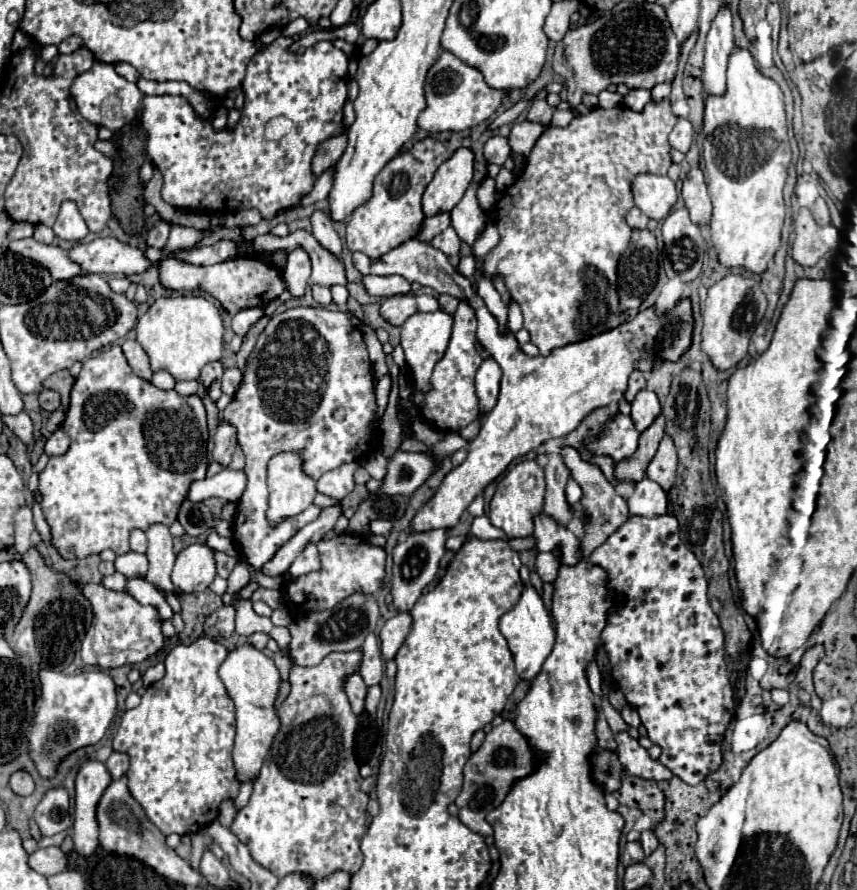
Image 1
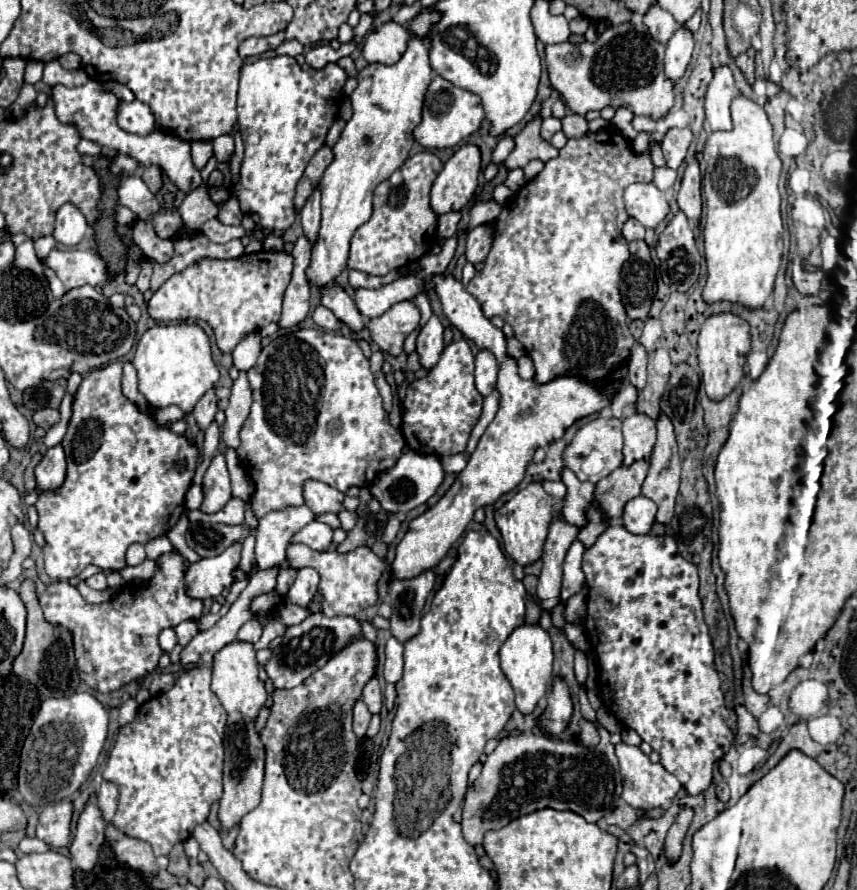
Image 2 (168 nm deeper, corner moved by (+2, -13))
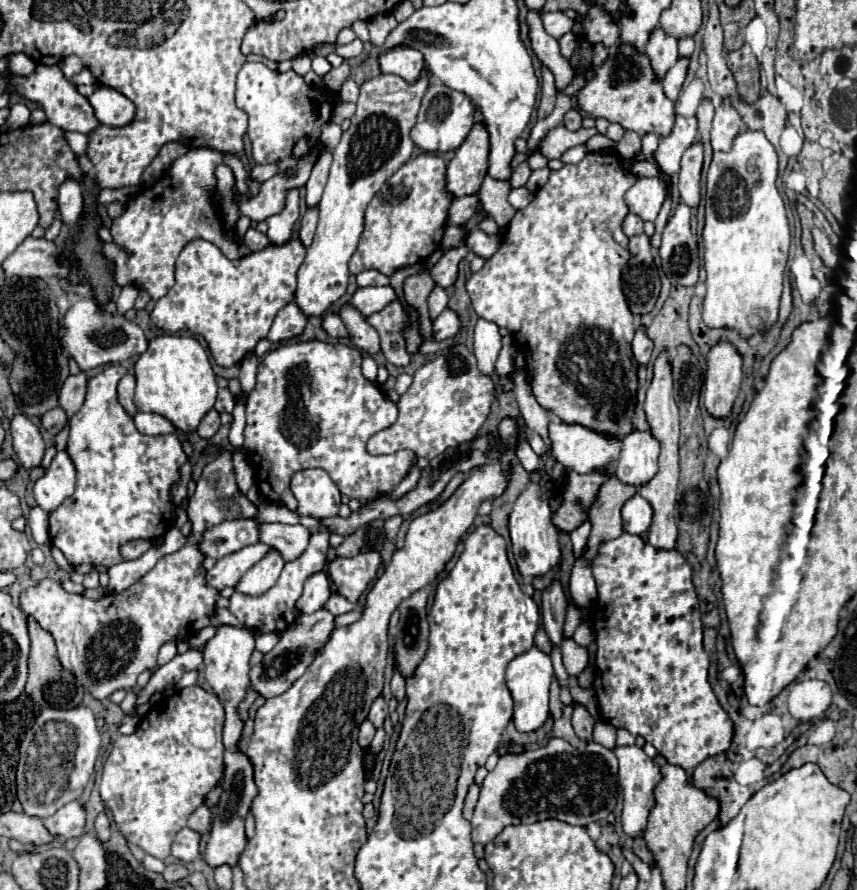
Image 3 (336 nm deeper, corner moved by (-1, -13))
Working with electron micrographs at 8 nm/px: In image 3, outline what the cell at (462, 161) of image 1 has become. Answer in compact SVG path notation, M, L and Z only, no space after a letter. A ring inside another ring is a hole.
M476 122L464 144L456 150L456 156L448 164L446 188L454 198L480 190L480 184L488 172L488 138L490 134L486 126L482 122Z

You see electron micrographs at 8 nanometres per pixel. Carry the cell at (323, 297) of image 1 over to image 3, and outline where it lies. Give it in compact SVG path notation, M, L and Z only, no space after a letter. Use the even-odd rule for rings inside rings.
M328 314L326 318L324 318L324 330L332 336L332 338L348 338L348 330L346 330L346 326L344 326L344 322L340 320L340 316L336 316L336 314Z

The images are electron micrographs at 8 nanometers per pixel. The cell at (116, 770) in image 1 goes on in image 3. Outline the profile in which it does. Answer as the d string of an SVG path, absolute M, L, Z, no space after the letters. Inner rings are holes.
M104 812L96 818L94 832L96 832L96 838L98 838L100 842L106 842L106 840L110 838L110 820L106 818L106 814L104 814Z

